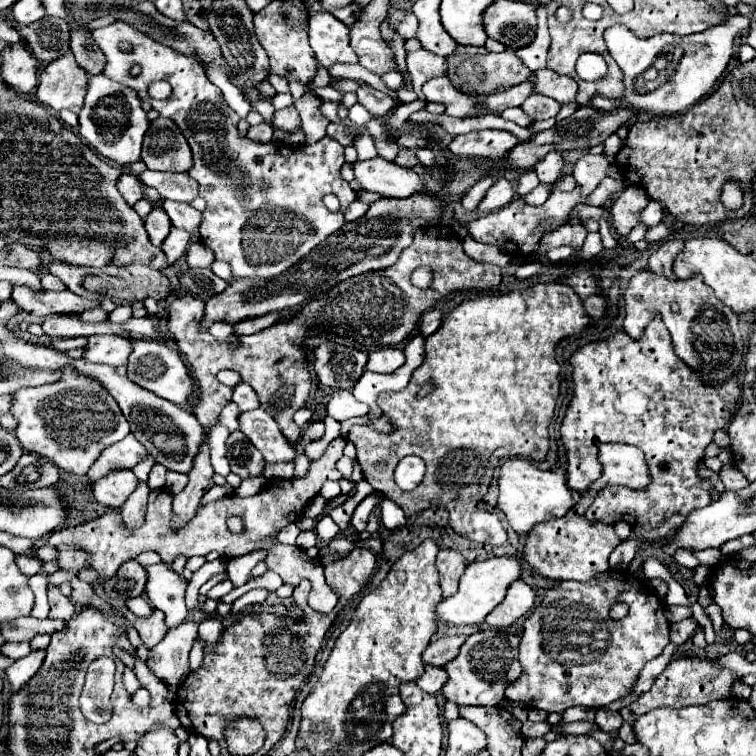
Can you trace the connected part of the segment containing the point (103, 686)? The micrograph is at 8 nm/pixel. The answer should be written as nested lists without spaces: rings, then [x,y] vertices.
[[[100,657],[88,667],[80,709],[92,723],[106,723],[112,717],[110,695],[114,689],[114,671],[114,659],[110,657]]]

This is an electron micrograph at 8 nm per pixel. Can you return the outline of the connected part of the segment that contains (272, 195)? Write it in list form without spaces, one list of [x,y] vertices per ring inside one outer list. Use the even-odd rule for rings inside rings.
[[[114,21],[112,25],[100,27],[94,31],[92,37],[96,39],[96,43],[102,47],[106,55],[104,75],[138,91],[142,101],[148,101],[152,109],[156,109],[162,117],[170,117],[172,121],[176,121],[180,131],[184,133],[194,155],[194,165],[188,171],[188,175],[198,181],[200,197],[206,201],[206,209],[202,213],[200,237],[214,251],[216,259],[230,263],[234,277],[260,275],[262,279],[270,279],[274,275],[280,275],[288,267],[298,263],[304,255],[308,255],[330,233],[338,231],[346,223],[342,211],[352,201],[356,201],[356,191],[340,175],[340,167],[344,165],[344,147],[338,141],[326,135],[320,143],[314,143],[314,145],[288,147],[276,141],[262,145],[262,143],[250,141],[248,137],[240,137],[238,115],[228,107],[228,103],[222,97],[222,91],[206,79],[202,67],[178,67],[178,61],[172,61],[172,57],[156,57],[154,41],[150,41],[150,37],[126,25],[124,21]],[[122,41],[128,41],[134,45],[132,53],[122,53],[118,49],[118,43]],[[132,65],[142,67],[142,73],[138,77],[128,75],[128,69]],[[152,81],[168,81],[172,85],[172,95],[164,101],[152,99],[148,95],[148,85]]]

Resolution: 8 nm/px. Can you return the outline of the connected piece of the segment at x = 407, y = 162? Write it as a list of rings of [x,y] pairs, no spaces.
[[[400,149],[400,153],[396,155],[396,163],[402,167],[416,167],[418,159],[416,159],[414,149]]]

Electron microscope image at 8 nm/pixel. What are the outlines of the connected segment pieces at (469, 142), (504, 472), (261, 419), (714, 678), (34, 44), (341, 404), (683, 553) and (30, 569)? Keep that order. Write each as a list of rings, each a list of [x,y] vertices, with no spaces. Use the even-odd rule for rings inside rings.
[[[474,131],[468,135],[458,135],[448,145],[448,149],[460,159],[488,159],[500,161],[508,157],[510,149],[518,145],[518,139],[506,131]]]
[[[524,459],[504,461],[504,465],[500,467],[498,485],[500,485],[498,507],[506,513],[510,527],[518,535],[528,535],[536,523],[564,517],[574,505],[572,491],[568,489],[564,475],[552,473],[552,471],[542,471]]]
[[[264,409],[240,413],[240,431],[264,455],[266,463],[294,461],[296,457],[294,445],[290,445],[290,441],[280,431],[278,423]]]
[[[680,655],[676,659],[672,659],[672,663],[666,667],[666,671],[654,681],[652,689],[648,693],[644,693],[636,703],[626,707],[626,723],[634,723],[640,715],[658,709],[658,707],[690,707],[690,705],[704,705],[716,699],[726,699],[730,697],[732,685],[740,681],[736,673],[730,673],[726,669],[720,669],[714,665],[714,659],[708,659],[706,655],[694,655],[694,657],[686,657]]]
[[[44,17],[30,23],[20,29],[20,37],[44,65],[70,51],[70,25],[60,17]]]
[[[338,391],[338,397],[332,397],[326,407],[328,415],[336,421],[352,419],[352,417],[366,417],[370,415],[370,407],[366,403],[360,403],[352,397],[350,391]]]
[[[678,549],[676,551],[676,555],[674,555],[674,559],[682,565],[682,567],[686,567],[686,569],[690,569],[690,571],[694,571],[698,565],[700,565],[700,561],[694,557],[694,553],[690,553],[688,549]]]
[[[20,555],[16,563],[24,575],[36,575],[42,571],[42,561],[36,555]]]

